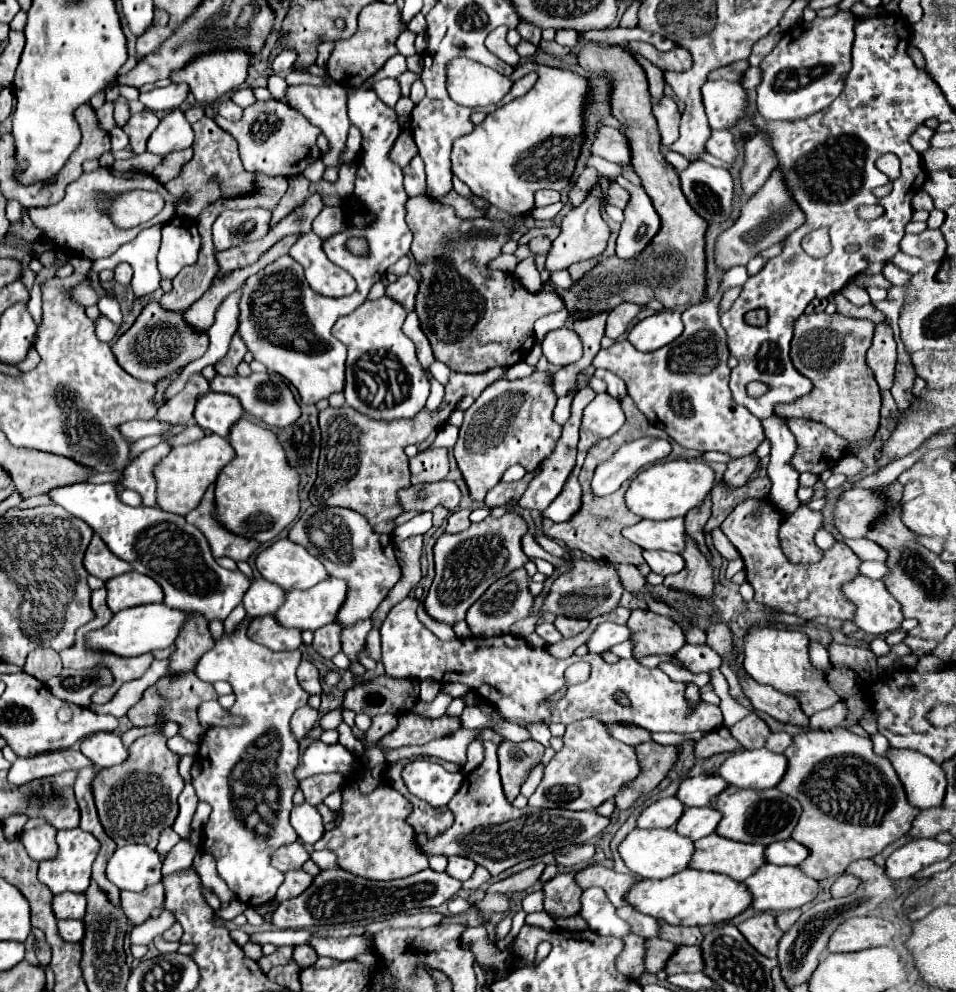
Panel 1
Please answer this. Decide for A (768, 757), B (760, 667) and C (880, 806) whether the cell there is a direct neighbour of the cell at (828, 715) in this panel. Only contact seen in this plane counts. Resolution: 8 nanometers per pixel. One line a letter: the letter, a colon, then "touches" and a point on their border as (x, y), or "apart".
A: apart
B: touches (826, 708)
C: touches (823, 730)

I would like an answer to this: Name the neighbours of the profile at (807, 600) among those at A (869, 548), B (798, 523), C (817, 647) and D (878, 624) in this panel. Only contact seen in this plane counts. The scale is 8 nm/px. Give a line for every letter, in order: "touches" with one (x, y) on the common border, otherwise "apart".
A: touches (852, 551)
B: touches (786, 554)
C: apart
D: touches (846, 598)

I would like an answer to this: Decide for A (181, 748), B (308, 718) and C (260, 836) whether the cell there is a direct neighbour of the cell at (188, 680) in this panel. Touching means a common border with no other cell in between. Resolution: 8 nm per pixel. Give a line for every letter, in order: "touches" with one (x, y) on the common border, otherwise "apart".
A: touches (186, 738)
B: apart
C: touches (200, 679)

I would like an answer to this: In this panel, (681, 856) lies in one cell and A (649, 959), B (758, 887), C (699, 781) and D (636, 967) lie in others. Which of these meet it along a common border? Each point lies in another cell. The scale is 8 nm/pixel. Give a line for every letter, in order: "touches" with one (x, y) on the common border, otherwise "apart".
A: apart
B: apart
C: apart
D: apart

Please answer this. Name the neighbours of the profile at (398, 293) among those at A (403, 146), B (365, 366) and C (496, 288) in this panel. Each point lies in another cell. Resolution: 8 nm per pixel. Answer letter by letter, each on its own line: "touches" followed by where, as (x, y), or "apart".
A: apart
B: touches (397, 303)
C: touches (415, 295)

